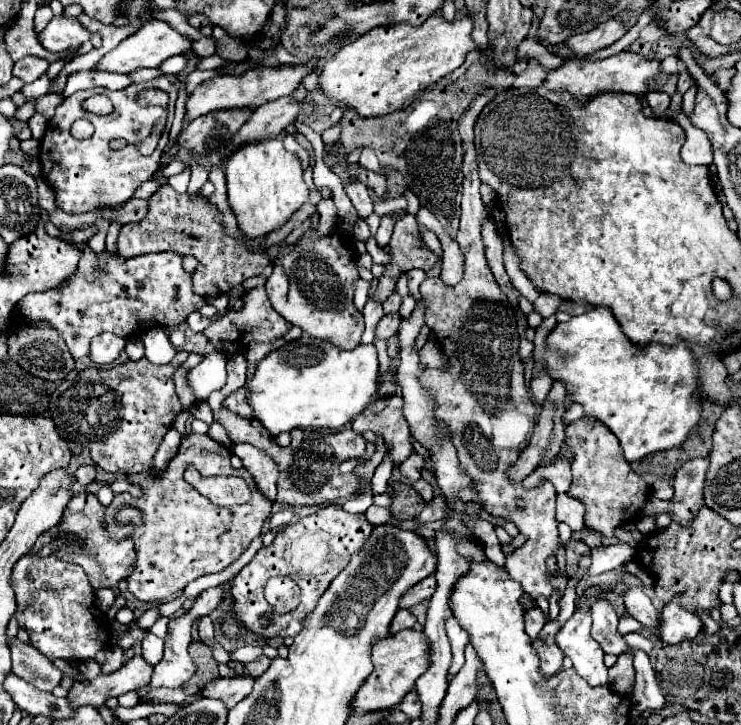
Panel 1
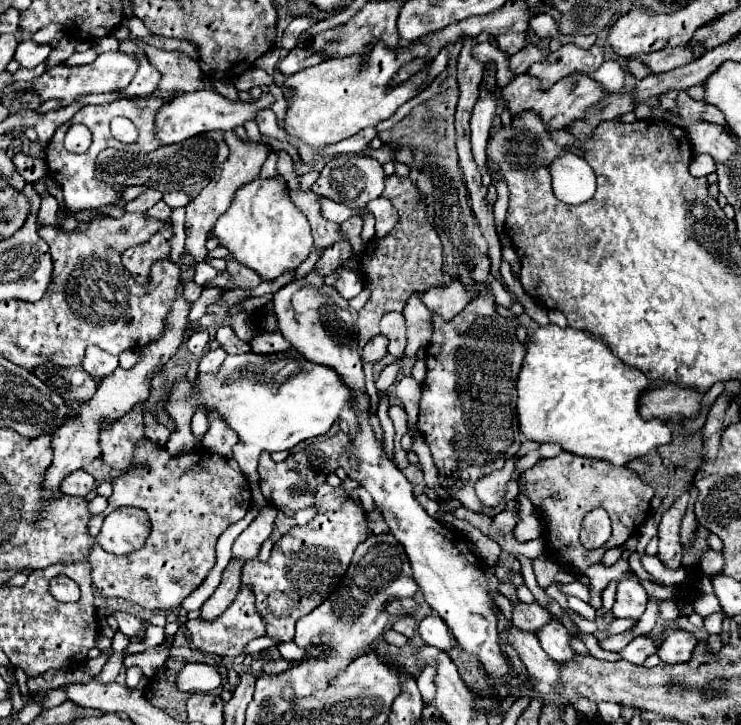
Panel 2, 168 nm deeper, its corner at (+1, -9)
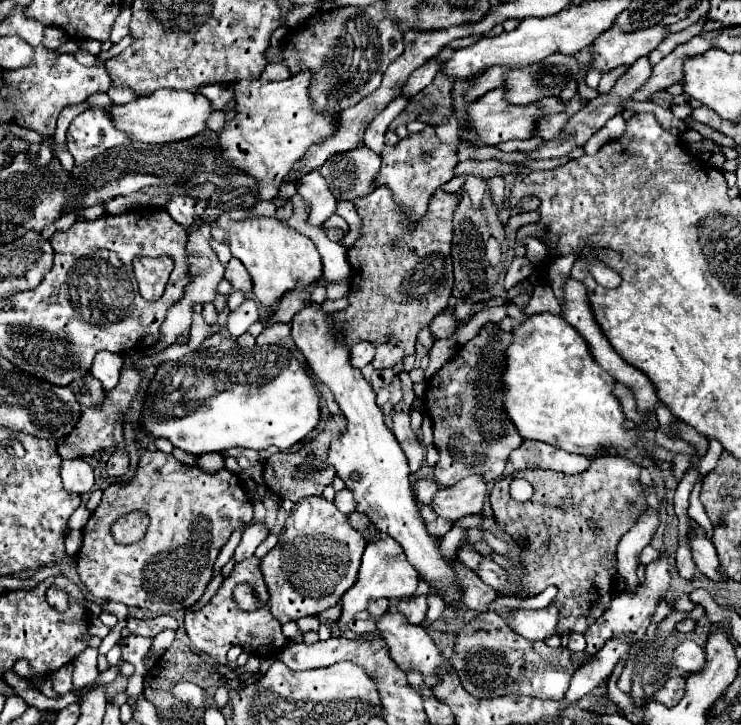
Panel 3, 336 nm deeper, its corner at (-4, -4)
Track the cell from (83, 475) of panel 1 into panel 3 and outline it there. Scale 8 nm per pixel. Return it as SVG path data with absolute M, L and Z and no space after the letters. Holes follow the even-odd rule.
M65 460L61 466L61 478L67 492L85 494L91 492L95 484L93 468L85 460Z

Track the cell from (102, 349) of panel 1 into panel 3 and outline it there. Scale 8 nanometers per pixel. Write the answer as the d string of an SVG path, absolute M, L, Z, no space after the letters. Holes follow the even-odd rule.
M97 352L93 366L91 366L91 374L103 384L105 390L111 390L117 382L119 382L119 370L123 366L123 358L115 352Z

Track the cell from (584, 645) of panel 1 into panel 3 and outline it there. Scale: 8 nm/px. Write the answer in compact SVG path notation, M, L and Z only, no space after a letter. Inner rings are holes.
M549 604L541 610L517 610L509 626L527 640L547 640L557 634L557 622L559 610Z

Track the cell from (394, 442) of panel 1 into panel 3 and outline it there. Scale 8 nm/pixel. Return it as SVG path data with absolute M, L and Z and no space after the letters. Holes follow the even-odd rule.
M393 410L391 412L391 422L393 422L393 434L399 440L403 452L407 454L409 460L409 468L411 472L417 472L425 460L425 450L419 442L419 438L413 434L413 430L409 428L409 412L403 410Z

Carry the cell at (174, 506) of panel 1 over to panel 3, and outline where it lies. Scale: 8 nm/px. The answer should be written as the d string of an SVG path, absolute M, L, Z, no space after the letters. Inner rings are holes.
M139 450L139 462L131 480L113 482L105 488L103 500L97 510L91 514L89 522L83 528L83 546L77 552L77 572L85 588L97 600L123 602L125 606L147 608L155 614L171 614L177 610L191 608L205 592L205 586L211 578L213 564L219 556L219 550L229 540L231 532L253 520L253 502L243 488L243 482L237 474L227 468L221 468L213 474L203 472L197 466L187 466L175 460L171 454L161 450ZM145 510L151 518L145 538L139 544L121 546L113 540L109 528L111 524L127 512Z

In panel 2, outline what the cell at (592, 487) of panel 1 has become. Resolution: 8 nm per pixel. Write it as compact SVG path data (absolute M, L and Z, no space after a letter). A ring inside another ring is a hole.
M558 453L552 459L538 461L532 469L522 473L522 493L528 495L534 509L544 519L544 545L546 555L550 561L560 561L558 565L574 567L572 573L582 575L590 565L598 563L606 549L618 547L624 541L628 541L634 533L640 531L640 527L646 523L650 515L650 499L654 495L654 489L646 485L636 471L628 467L616 467L598 459L586 459L572 453ZM594 507L606 509L614 537L610 537L600 549L588 551L578 541L578 531L584 515L592 511Z

